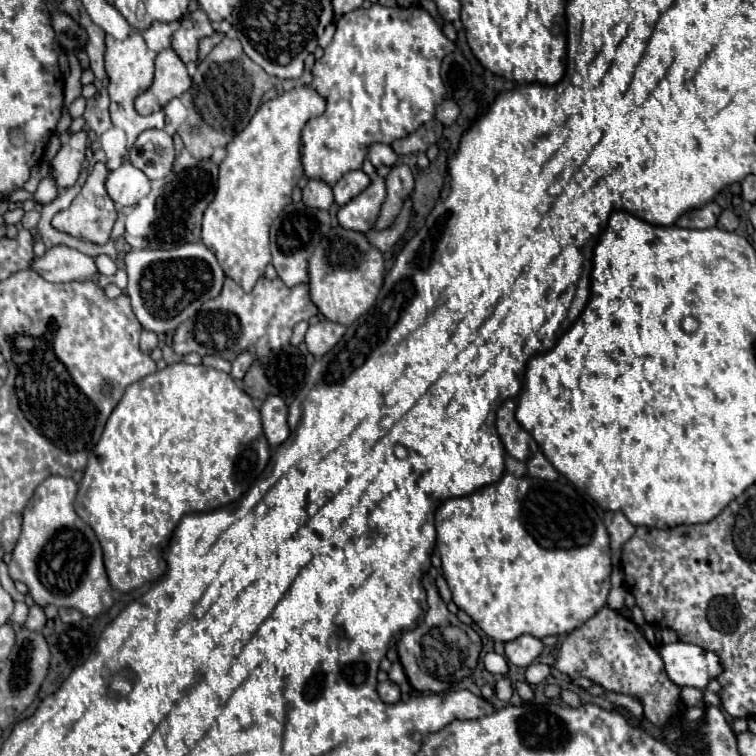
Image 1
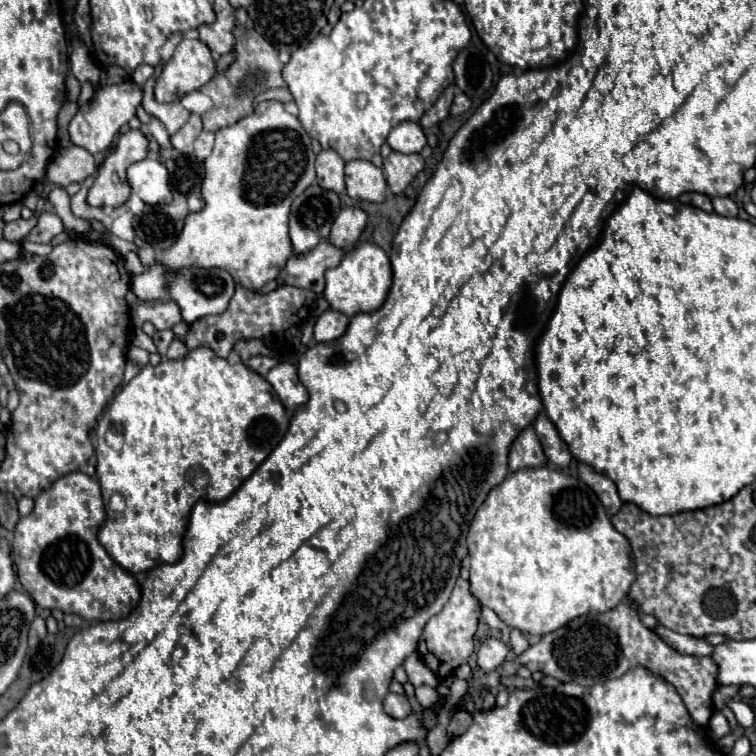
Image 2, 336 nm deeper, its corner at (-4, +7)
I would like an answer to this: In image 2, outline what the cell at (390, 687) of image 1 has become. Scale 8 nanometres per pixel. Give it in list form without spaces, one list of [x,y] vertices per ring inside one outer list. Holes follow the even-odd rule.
[[[387,693],[385,701],[385,711],[391,715],[391,717],[397,717],[397,719],[403,719],[411,713],[411,705],[407,701],[405,695],[399,695],[399,693]]]

